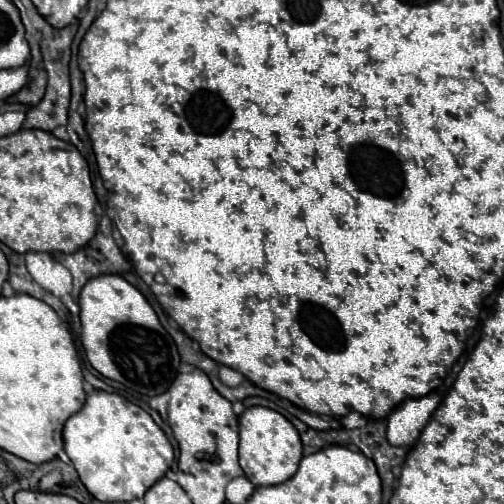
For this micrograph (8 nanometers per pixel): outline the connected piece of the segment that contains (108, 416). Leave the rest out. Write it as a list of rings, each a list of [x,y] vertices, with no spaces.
[[[99,390],[91,392],[85,406],[65,422],[63,438],[65,452],[79,480],[101,502],[131,502],[133,498],[143,498],[165,476],[175,458],[165,432],[143,408],[117,394]]]

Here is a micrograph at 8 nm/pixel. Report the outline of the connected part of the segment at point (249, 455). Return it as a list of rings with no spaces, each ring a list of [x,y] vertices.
[[[253,406],[239,416],[239,464],[255,486],[271,486],[289,480],[303,458],[303,446],[295,426],[279,412]]]

